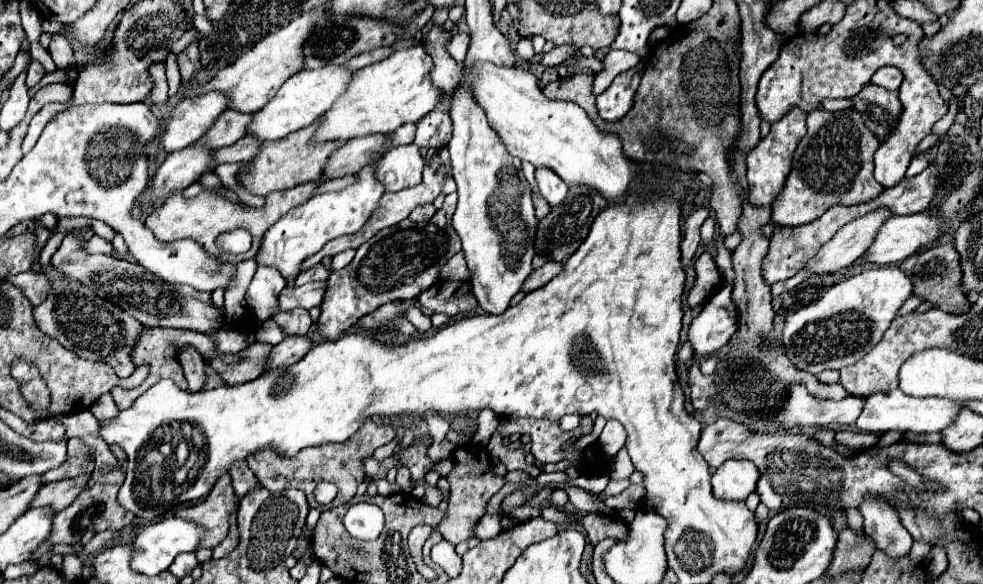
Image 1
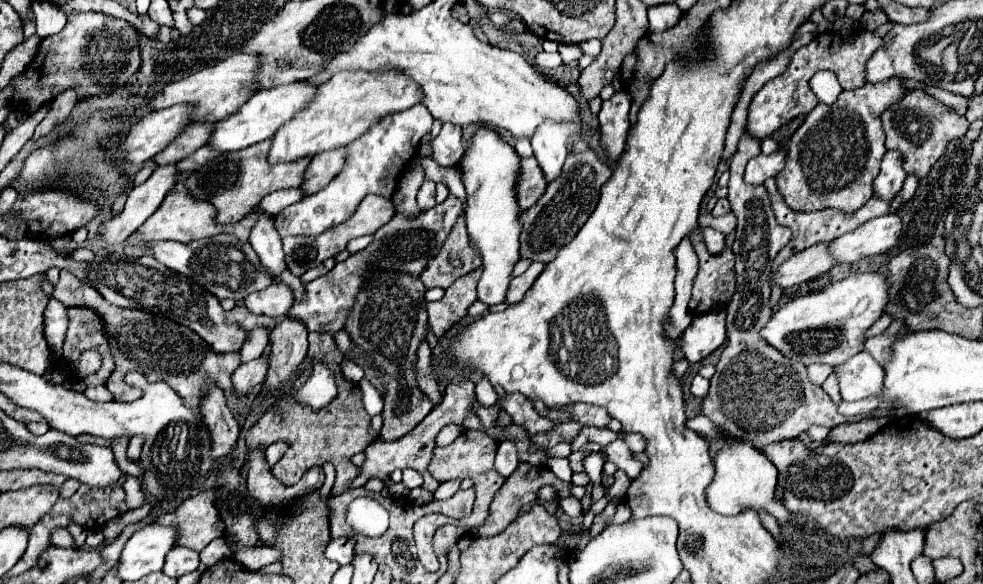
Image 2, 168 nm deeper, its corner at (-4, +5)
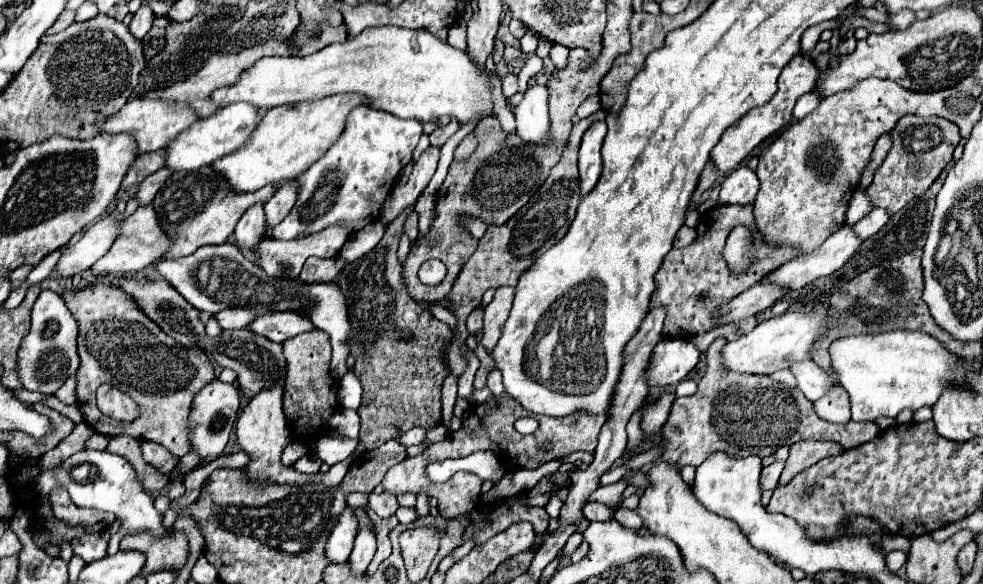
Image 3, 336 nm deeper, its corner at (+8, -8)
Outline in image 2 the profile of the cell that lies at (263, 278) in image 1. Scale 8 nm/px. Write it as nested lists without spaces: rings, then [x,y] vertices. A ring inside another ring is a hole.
[[[261,214],[257,224],[253,226],[251,238],[249,238],[253,250],[257,252],[263,268],[267,270],[267,274],[277,280],[281,276],[283,270],[287,270],[285,264],[285,254],[283,254],[283,246],[281,246],[281,238],[277,236],[277,230],[273,228],[273,218],[269,214]]]

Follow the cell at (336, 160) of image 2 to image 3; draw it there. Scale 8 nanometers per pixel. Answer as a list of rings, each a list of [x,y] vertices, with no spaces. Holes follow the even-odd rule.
[[[291,181],[283,185],[267,203],[265,203],[265,213],[267,213],[267,227],[275,227],[281,219],[287,217],[287,213],[293,209],[297,201],[297,183]]]

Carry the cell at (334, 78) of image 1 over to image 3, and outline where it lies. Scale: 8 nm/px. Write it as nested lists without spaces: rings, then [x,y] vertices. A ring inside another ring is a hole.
[[[227,105],[211,117],[195,121],[189,129],[181,131],[173,141],[169,141],[169,145],[165,147],[165,167],[171,171],[195,171],[199,167],[211,165],[227,153],[241,149],[241,145],[249,139],[253,129],[257,129],[257,109],[253,109],[253,105]]]

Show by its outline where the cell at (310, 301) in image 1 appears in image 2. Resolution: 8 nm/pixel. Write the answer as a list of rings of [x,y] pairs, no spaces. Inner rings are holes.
[[[281,280],[273,282],[269,288],[261,292],[253,292],[253,296],[247,296],[243,300],[249,312],[263,314],[269,318],[283,318],[285,312],[289,312],[289,308],[293,306],[293,302],[295,302],[293,290]]]

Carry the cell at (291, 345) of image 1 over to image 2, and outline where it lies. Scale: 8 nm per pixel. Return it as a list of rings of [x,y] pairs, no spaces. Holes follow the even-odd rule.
[[[263,354],[251,362],[241,364],[241,368],[237,368],[233,376],[233,386],[237,396],[247,396],[253,392],[253,388],[263,386],[269,372],[269,360],[271,360],[271,354]]]

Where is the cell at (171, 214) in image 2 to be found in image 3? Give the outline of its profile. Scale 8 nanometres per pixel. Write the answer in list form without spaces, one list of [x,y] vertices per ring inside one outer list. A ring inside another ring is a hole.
[[[139,207],[135,213],[121,221],[119,235],[115,237],[111,249],[91,267],[91,273],[95,277],[105,277],[109,273],[137,273],[147,265],[155,263],[161,257],[161,253],[165,253],[165,245],[169,245],[169,241],[165,241],[165,233],[157,229],[157,213],[153,213],[153,207]]]

